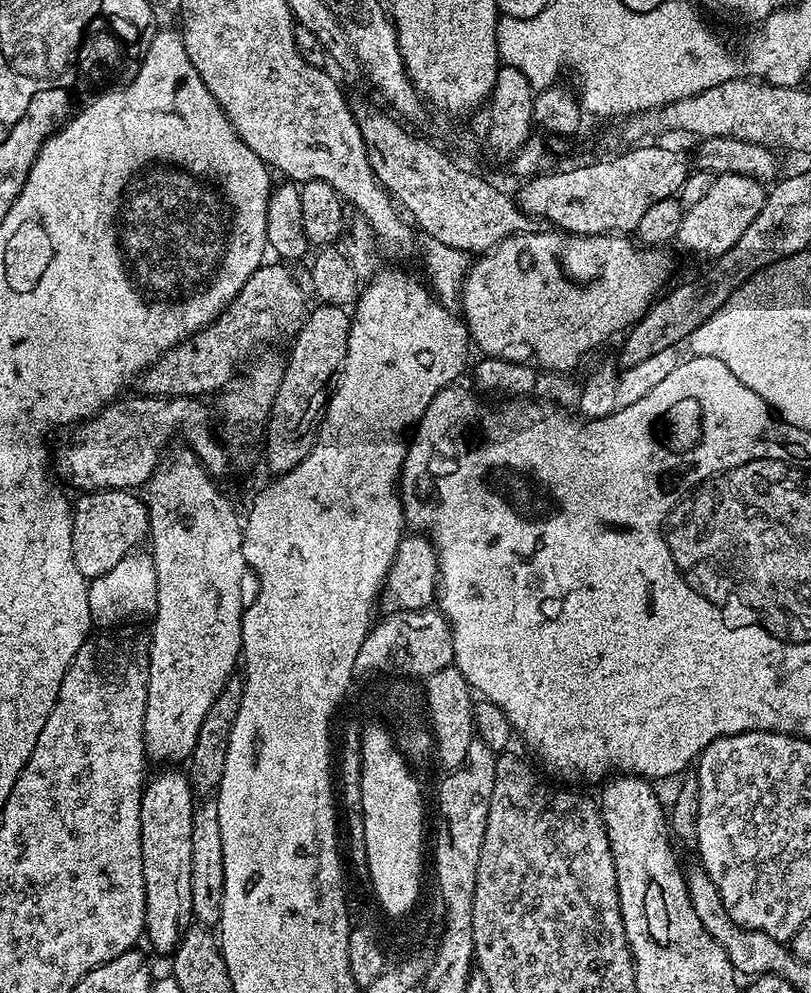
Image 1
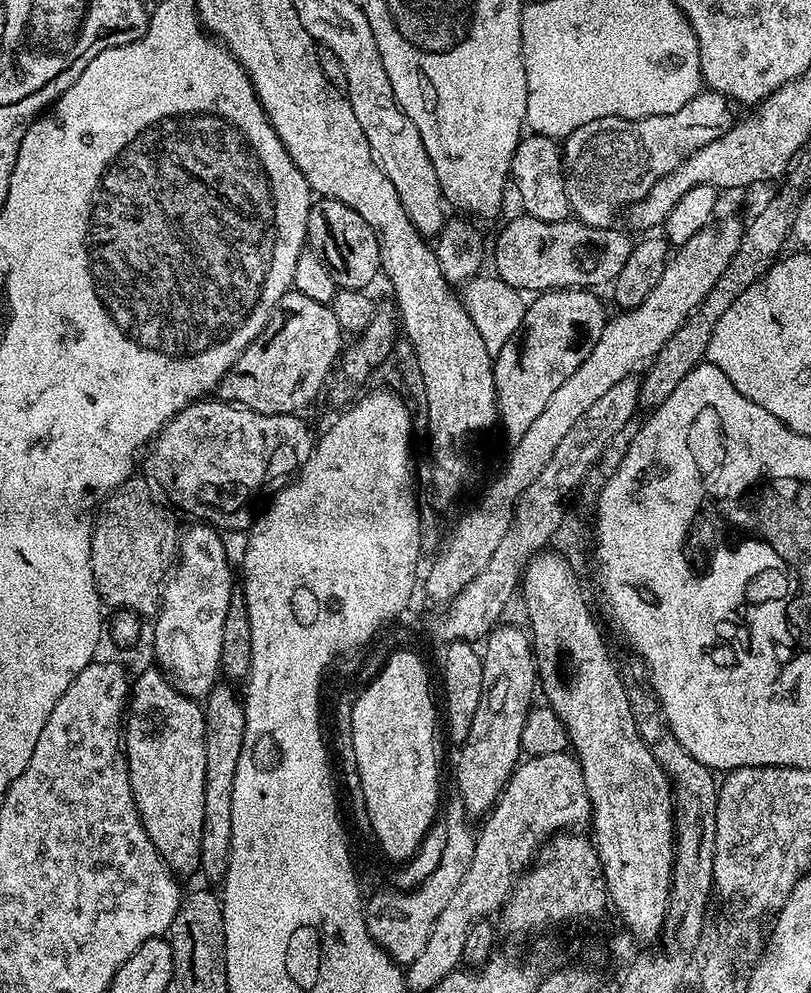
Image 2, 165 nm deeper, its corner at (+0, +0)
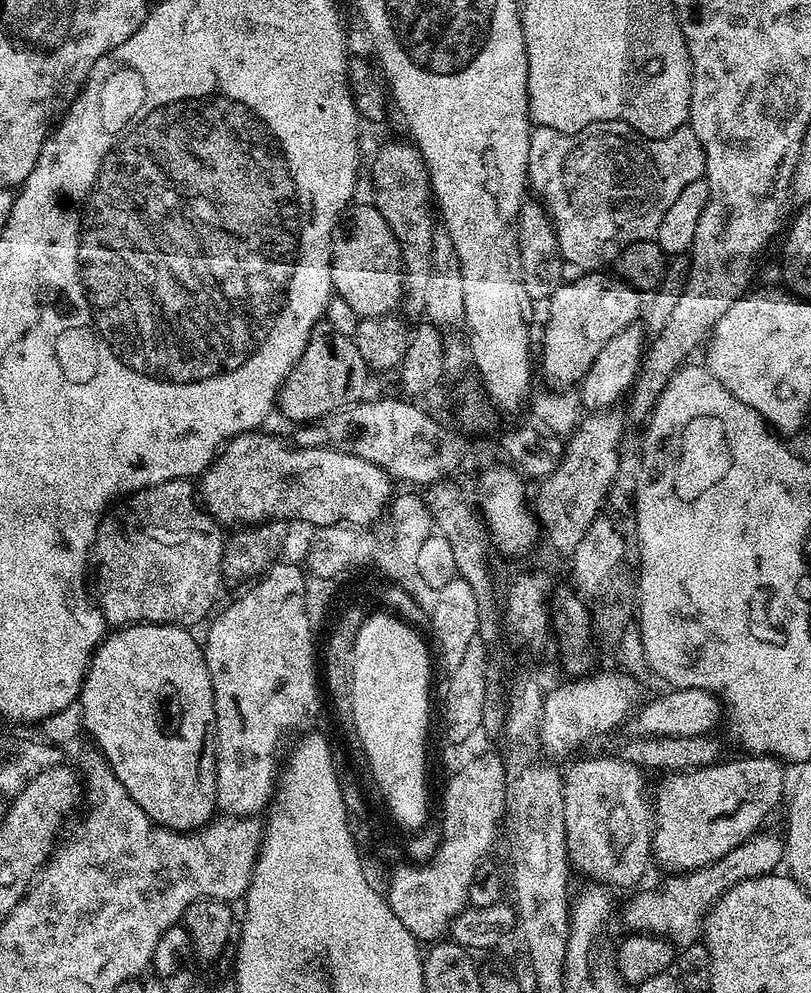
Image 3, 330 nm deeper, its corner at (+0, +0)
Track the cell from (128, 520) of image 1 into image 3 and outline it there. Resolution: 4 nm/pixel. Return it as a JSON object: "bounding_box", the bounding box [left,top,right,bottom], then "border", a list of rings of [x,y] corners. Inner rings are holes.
{"bounding_box":[90,478,226,626],"border":[[[188,478],[167,480],[158,486],[137,488],[124,501],[109,507],[96,531],[90,557],[90,576],[96,579],[94,596],[100,613],[112,626],[129,624],[179,624],[207,621],[222,585],[222,554],[226,532],[198,503],[198,492]]]}

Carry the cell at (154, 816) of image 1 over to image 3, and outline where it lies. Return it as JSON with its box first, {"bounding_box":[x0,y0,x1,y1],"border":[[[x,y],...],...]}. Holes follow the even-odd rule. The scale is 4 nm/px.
{"bounding_box":[79,624,217,832],"border":[[[129,624],[121,627],[119,630],[113,631],[113,634],[105,635],[101,640],[100,645],[92,653],[92,661],[88,664],[88,672],[84,675],[84,685],[80,688],[79,704],[82,710],[82,724],[83,731],[92,735],[92,740],[95,747],[98,749],[101,756],[103,756],[105,762],[110,766],[110,770],[114,770],[114,774],[118,778],[118,782],[122,786],[126,786],[126,790],[130,794],[130,798],[134,798],[134,802],[138,802],[138,806],[142,806],[142,810],[148,817],[155,822],[155,824],[161,824],[164,828],[172,828],[175,832],[191,832],[198,828],[203,828],[205,824],[209,823],[213,819],[214,813],[217,811],[216,806],[216,719],[214,718],[214,690],[212,689],[212,683],[210,682],[210,670],[206,666],[206,658],[204,657],[204,649],[199,639],[195,640],[191,636],[187,627],[179,624]]]}

